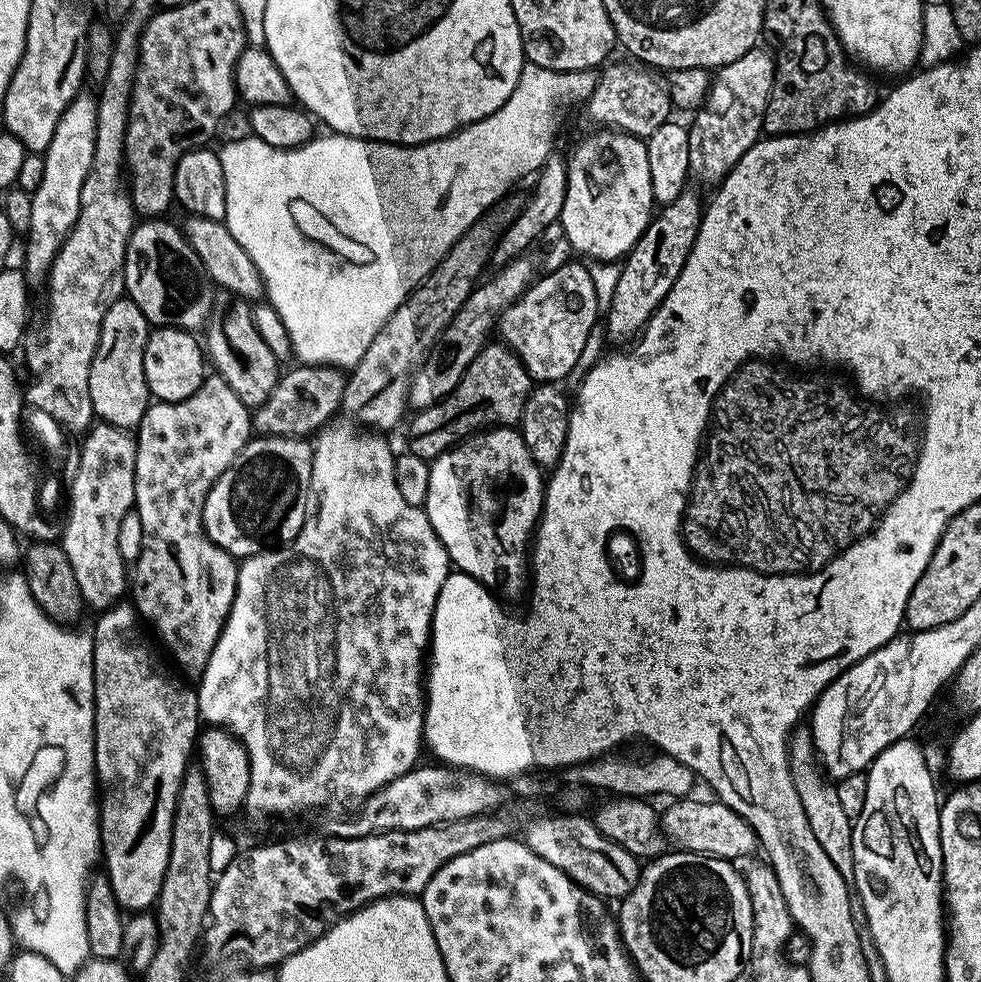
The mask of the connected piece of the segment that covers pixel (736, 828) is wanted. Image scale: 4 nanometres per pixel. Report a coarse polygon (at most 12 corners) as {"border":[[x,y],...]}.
{"border":[[676,798],[660,816],[677,849],[743,861],[756,831],[733,808]]}

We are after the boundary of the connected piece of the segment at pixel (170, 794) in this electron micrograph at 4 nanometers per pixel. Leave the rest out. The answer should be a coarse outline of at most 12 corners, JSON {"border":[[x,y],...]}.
{"border":[[131,603],[91,629],[102,868],[155,905],[196,692]]}

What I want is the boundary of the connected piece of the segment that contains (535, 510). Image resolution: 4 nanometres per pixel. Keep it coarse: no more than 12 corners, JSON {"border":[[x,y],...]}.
{"border":[[519,431],[437,456],[423,510],[449,561],[525,591],[546,480]]}

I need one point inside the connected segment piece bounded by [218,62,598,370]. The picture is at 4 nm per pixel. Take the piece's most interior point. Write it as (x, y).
(342, 230)

